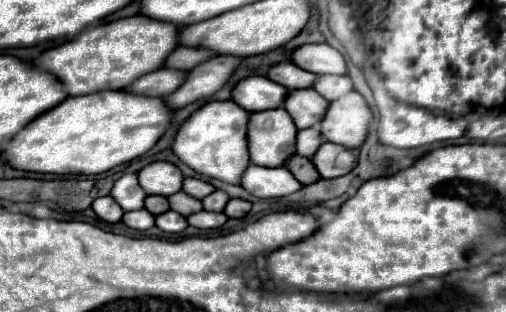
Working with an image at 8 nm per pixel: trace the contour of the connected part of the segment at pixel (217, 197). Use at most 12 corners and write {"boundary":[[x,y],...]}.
{"boundary":[[215,190],[203,198],[203,208],[223,212],[229,196]]}

